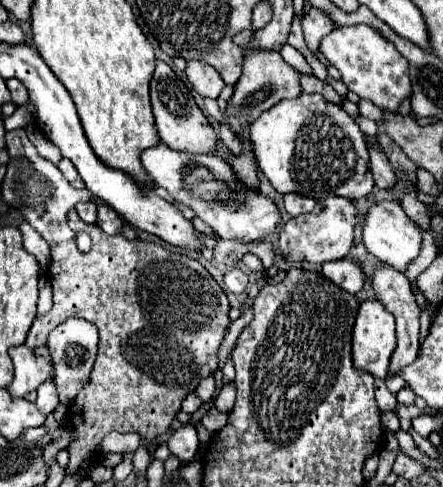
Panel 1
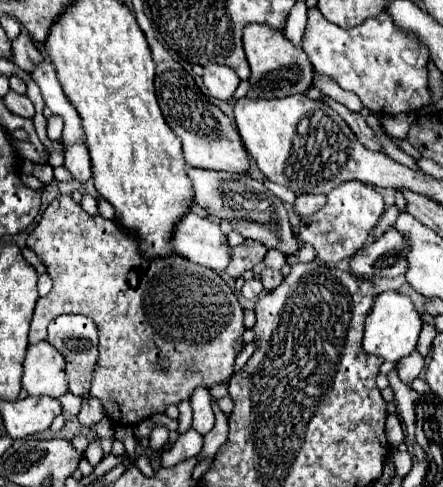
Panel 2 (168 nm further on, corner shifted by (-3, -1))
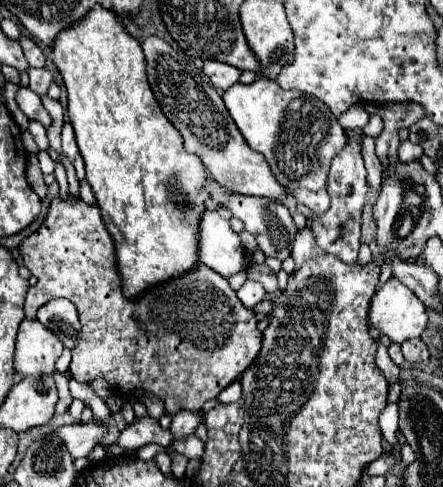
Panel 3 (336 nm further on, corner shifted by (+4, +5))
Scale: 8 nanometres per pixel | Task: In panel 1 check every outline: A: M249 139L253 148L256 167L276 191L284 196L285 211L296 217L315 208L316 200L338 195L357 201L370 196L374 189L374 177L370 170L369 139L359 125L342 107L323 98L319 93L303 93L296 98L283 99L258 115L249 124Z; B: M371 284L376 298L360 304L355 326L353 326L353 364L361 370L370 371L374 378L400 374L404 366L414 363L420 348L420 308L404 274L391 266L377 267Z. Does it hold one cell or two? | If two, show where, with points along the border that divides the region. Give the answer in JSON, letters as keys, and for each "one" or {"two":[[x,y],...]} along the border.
{"A":{"two":[[283,195],[288,192],[297,192],[312,197],[315,200]]},"B":{"two":[[376,297],[393,316],[395,322],[396,344],[390,354],[387,367],[388,375]]}}

